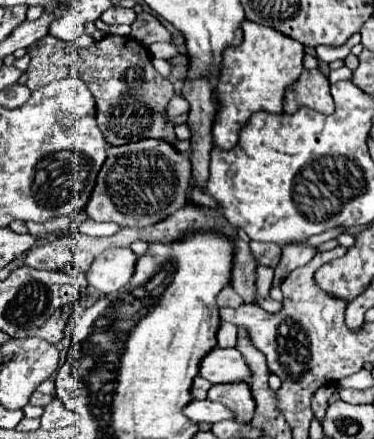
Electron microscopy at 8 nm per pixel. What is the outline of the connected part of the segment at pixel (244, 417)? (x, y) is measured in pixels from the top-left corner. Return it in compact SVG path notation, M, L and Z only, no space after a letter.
M216 384L208 390L208 400L220 402L236 412L238 422L250 422L254 414L254 400L248 384Z

